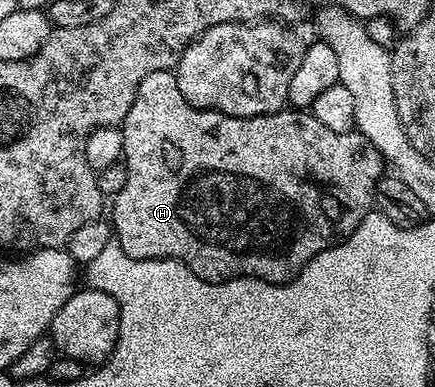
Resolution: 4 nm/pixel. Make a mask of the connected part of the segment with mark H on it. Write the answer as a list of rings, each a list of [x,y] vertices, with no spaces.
[[[158,70],[157,72],[149,72],[145,76],[145,80],[141,80],[141,84],[137,88],[137,96],[133,100],[133,104],[128,108],[125,120],[121,123],[123,132],[123,157],[121,159],[124,166],[127,167],[127,175],[125,176],[125,188],[121,188],[121,192],[117,192],[113,198],[115,202],[110,203],[109,221],[113,227],[114,237],[119,243],[119,247],[126,252],[131,258],[137,260],[149,260],[150,258],[165,258],[173,262],[184,262],[185,265],[193,271],[197,277],[204,278],[206,282],[228,282],[230,278],[260,278],[263,282],[274,282],[282,284],[284,282],[292,282],[301,271],[305,268],[305,264],[309,264],[309,260],[313,260],[313,256],[317,256],[321,252],[325,252],[330,246],[337,242],[343,241],[348,234],[352,234],[359,225],[362,224],[366,214],[372,213],[373,203],[375,200],[375,183],[385,174],[385,163],[383,157],[377,152],[377,148],[373,148],[373,144],[369,144],[369,140],[363,134],[352,132],[350,134],[338,134],[337,132],[329,132],[329,128],[325,128],[325,124],[321,124],[321,120],[317,120],[310,112],[300,112],[295,108],[284,108],[276,112],[276,114],[262,114],[261,116],[253,116],[252,118],[234,118],[228,114],[222,114],[216,110],[202,110],[193,104],[189,104],[189,100],[185,100],[185,96],[181,96],[181,88],[177,84],[174,73],[169,70]]]

